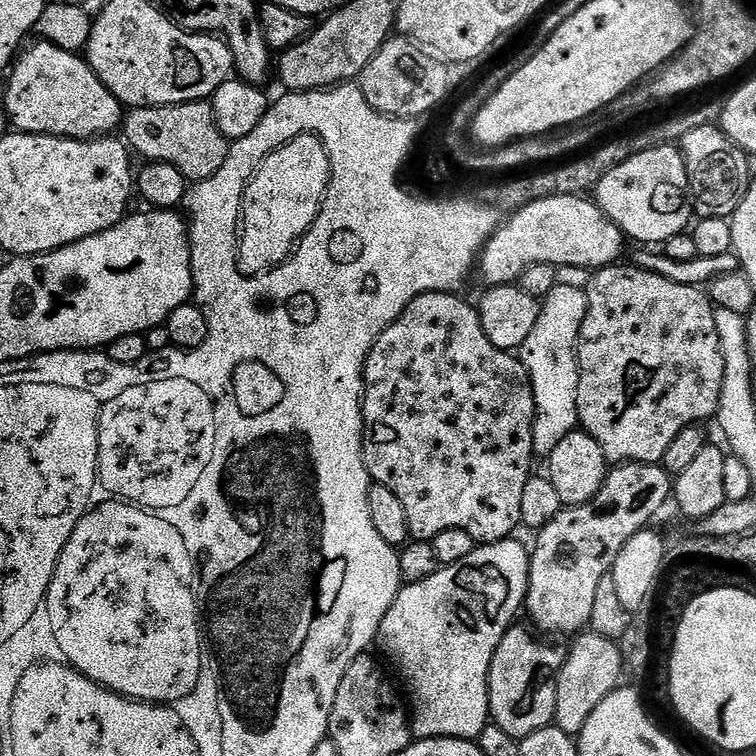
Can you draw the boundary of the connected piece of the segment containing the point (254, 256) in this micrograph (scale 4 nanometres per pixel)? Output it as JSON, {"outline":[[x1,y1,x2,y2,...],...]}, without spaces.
{"outline":[[304,132,281,148,275,148,257,166,244,191,244,200,240,203,238,255,232,272,236,272,240,280,248,280,248,284,276,276,280,264,291,258,300,239,320,217,320,207,326,203,331,181,332,167,326,146,311,132]]}

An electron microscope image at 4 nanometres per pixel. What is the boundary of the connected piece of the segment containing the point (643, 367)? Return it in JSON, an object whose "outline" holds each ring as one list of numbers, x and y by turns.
{"outline":[[617,262,610,268,602,268,591,273,592,281,586,284,588,305,586,318,582,322,580,343,576,345,576,357,580,359,580,377,578,378,578,414,579,427,590,433,594,442,602,446,609,465,622,464,660,464,670,447,670,442,682,434,682,430,703,425,703,420,711,421,716,415,722,398,722,378,724,377,724,355,718,338,716,325,716,308,709,293,694,286,682,286,678,282,670,282,670,278,662,278,658,274,650,274,646,270,629,266,623,268,623,263]]}

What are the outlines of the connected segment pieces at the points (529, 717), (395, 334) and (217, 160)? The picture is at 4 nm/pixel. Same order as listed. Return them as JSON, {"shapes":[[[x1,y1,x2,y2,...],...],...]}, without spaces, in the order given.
{"shapes":[[[513,626,498,642,488,675,488,714,506,734,523,738,549,727,556,719,556,679,564,665,565,649,547,644,531,627]],[[424,292,404,313,388,327,374,342,368,360,364,364,364,464,368,475,375,483,386,486,402,502,406,510,406,520,410,522,412,540,431,542,442,530,466,530,480,544,493,544,499,540,507,540,513,535,515,528,521,527,522,494,526,491,526,482,533,475,534,461,534,418,536,403,532,380,528,376,526,366,519,355,498,350,490,338,486,338,486,330,482,330,480,313,460,297,451,292]],[[208,102,133,108,123,117,122,136,137,157,145,156,143,159,153,164,174,166,190,182,210,179,218,174,218,170,222,170,222,162,226,162,230,143,222,130,218,130]]]}

